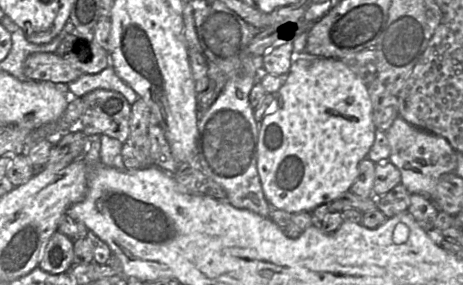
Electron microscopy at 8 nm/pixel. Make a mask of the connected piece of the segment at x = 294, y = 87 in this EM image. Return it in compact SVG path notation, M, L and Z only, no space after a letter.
M306 52L297 55L285 80L277 91L277 109L264 116L259 125L257 143L257 170L267 201L275 208L287 212L312 212L316 207L330 203L349 191L358 176L358 165L368 156L375 140L376 126L373 122L373 108L367 84L365 84L345 63L339 59L316 57Z

